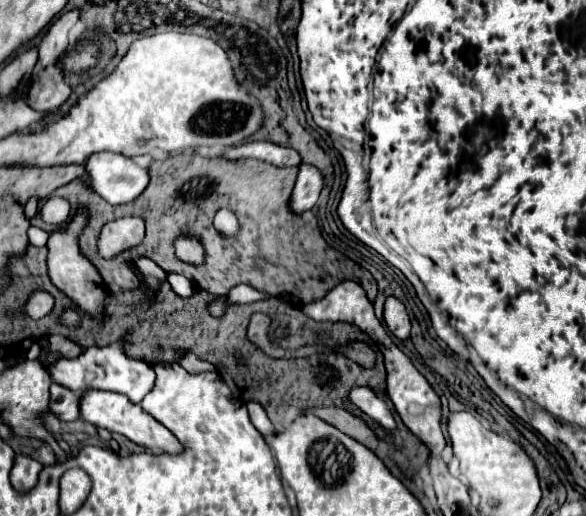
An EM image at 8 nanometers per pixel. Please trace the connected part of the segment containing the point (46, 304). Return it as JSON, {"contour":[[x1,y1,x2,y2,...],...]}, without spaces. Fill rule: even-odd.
{"contour":[[36,290,30,294,22,312,24,312,24,316,28,316,32,320,40,320,52,310,52,306,54,306,54,298,44,290]]}

